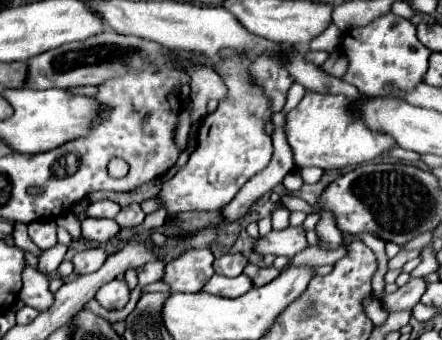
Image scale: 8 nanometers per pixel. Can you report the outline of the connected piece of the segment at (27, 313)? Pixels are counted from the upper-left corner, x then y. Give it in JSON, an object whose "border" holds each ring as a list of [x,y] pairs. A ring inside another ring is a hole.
{"border":[[[22,306],[22,308],[16,312],[16,322],[18,322],[18,324],[28,324],[28,322],[32,322],[36,316],[38,316],[38,310],[36,310],[36,308]]]}

